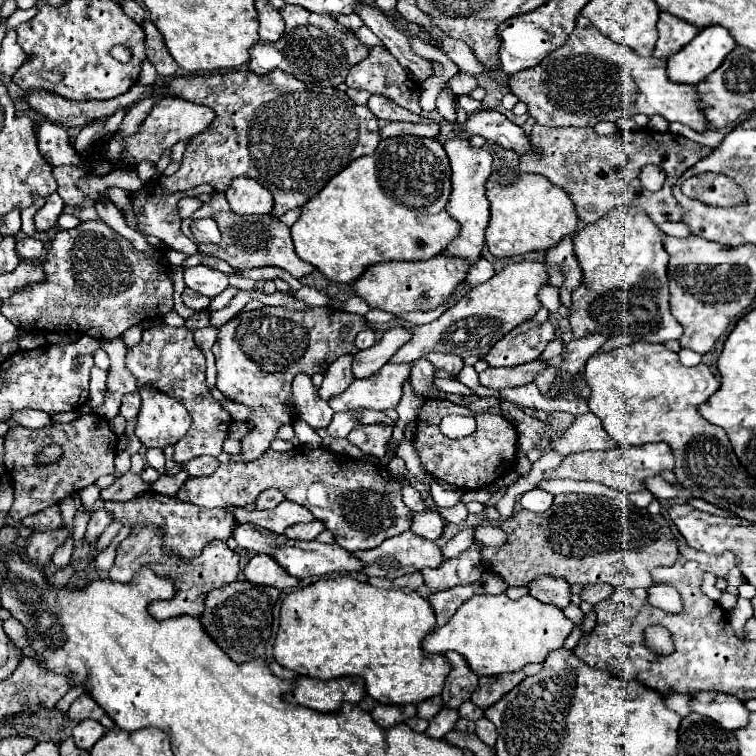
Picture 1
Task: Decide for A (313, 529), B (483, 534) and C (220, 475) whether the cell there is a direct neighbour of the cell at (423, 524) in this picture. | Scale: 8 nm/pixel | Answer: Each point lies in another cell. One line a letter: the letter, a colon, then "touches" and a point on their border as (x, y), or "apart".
A: apart
B: apart
C: touches (411, 520)

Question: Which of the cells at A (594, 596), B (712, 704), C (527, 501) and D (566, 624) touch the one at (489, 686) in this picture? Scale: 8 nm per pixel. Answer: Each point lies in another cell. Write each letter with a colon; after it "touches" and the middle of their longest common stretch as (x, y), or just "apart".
A: apart
B: apart
C: apart
D: touches (500, 673)

